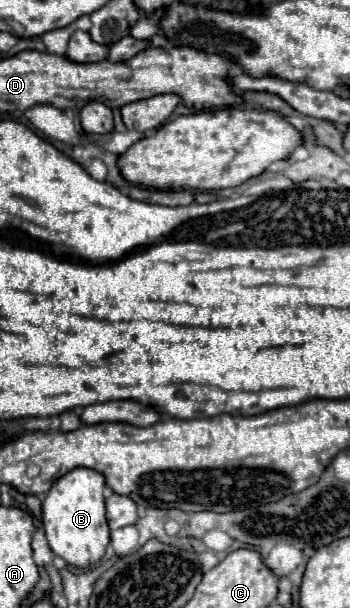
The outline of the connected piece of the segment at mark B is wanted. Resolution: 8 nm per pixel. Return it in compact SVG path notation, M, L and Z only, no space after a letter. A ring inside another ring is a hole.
M74 468L64 474L50 488L42 502L42 522L46 530L48 544L56 556L60 556L66 564L78 568L94 566L104 554L110 542L110 528L106 522L106 506L104 506L104 476L90 468Z

